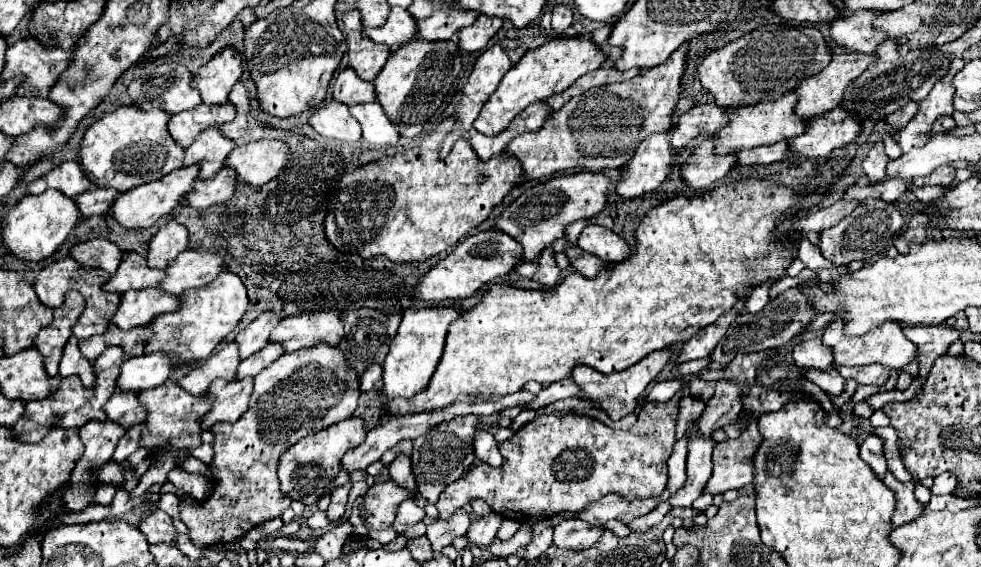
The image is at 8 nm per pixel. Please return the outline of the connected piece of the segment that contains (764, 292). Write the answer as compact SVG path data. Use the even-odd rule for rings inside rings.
M771 281L771 283L765 283L763 287L757 287L751 295L749 295L749 299L747 299L747 303L745 303L745 309L741 311L741 314L755 314L765 303L767 303L767 295L769 295L769 287L773 285L775 281Z

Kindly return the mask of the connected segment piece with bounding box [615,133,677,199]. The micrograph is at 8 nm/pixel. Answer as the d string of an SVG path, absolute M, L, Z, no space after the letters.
M667 133L649 135L639 143L631 161L623 167L623 177L615 187L615 193L623 199L633 199L655 191L667 175L673 171L675 151L669 147Z

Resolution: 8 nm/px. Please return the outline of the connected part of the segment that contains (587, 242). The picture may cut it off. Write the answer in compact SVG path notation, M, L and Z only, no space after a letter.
M587 225L577 237L577 245L603 259L605 263L619 263L631 255L631 247L611 229L603 229L601 225Z

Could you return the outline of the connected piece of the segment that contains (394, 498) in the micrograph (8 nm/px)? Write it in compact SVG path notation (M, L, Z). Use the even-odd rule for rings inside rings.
M391 479L383 483L375 483L373 487L367 489L365 501L361 503L363 507L363 525L369 529L385 529L393 523L395 519L395 509L397 505L411 497L409 491L403 491L391 483Z

